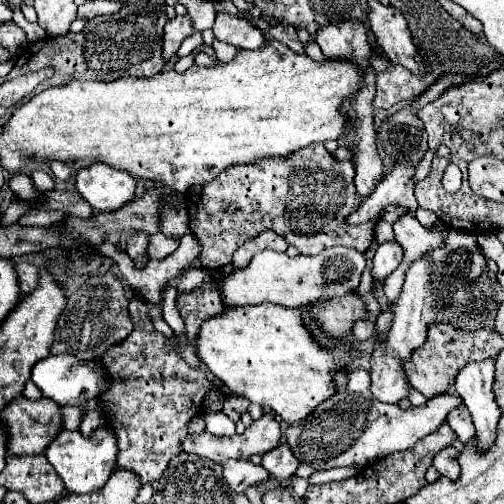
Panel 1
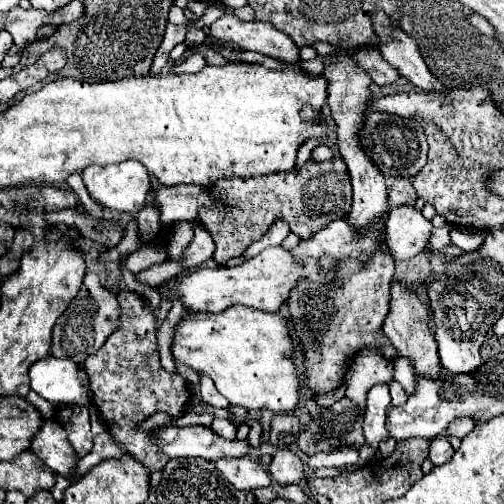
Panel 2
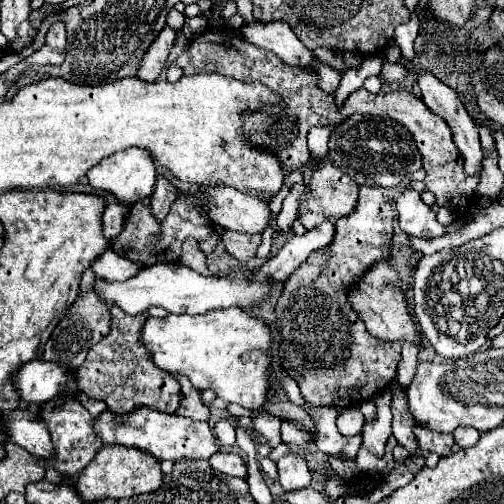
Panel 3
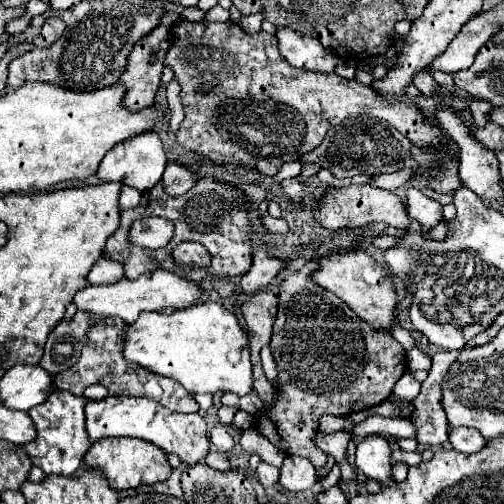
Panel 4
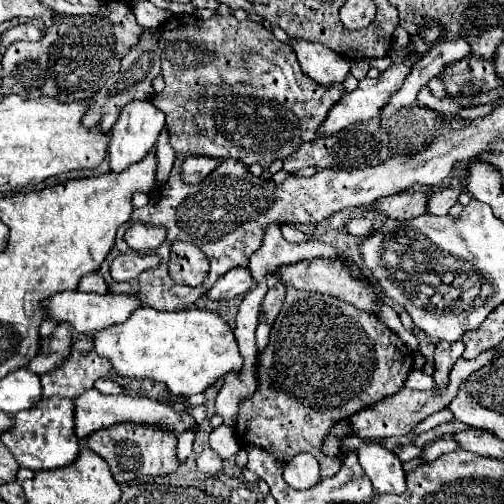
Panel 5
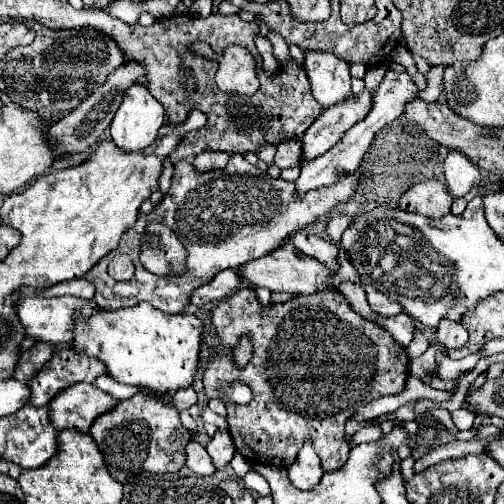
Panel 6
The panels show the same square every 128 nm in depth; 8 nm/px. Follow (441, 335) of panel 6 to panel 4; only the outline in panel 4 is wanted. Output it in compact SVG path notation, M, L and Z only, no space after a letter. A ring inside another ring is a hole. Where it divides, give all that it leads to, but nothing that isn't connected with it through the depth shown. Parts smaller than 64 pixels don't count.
M440 350L432 356L430 374L422 382L422 390L414 400L416 412L412 422L418 428L416 434L418 444L432 446L448 440L448 420L440 404L440 394L442 394L444 376L448 374L450 366L456 362L458 354L460 354L458 350Z

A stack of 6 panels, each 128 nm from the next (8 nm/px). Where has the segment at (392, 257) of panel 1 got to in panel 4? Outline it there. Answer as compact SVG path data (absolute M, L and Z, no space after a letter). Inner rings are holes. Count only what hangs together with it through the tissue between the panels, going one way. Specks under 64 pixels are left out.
M408 188L406 208L410 218L414 218L424 226L436 226L442 218L442 204L428 196L422 196L422 192L416 188Z

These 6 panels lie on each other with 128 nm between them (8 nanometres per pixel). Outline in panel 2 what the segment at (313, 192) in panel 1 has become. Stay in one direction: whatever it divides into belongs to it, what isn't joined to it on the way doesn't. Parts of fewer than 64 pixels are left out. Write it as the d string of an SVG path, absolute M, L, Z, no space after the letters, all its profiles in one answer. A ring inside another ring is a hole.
M340 156L314 164L308 160L300 170L292 170L288 174L220 180L212 184L210 190L216 192L216 196L222 200L228 200L228 210L200 210L200 222L216 242L216 252L212 258L222 266L230 258L242 256L244 250L252 242L260 240L270 224L278 218L286 220L290 230L304 240L324 228L324 224L344 218L348 214L348 206L352 204L352 186L348 180L346 164Z

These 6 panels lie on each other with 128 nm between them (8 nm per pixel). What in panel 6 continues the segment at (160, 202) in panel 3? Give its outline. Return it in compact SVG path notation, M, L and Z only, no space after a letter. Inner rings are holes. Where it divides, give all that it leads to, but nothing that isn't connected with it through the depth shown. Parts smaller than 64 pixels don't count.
M208 150L208 152L202 152L200 156L196 156L194 166L196 166L196 170L204 170L204 172L208 172L208 170L224 168L224 166L228 164L228 160L230 160L230 154Z

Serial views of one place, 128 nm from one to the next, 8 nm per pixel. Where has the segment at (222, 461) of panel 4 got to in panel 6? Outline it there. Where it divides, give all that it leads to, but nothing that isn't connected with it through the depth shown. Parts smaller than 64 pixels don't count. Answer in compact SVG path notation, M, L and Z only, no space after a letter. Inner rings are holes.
M190 440L188 446L186 446L186 466L188 466L194 474L200 474L200 476L210 476L210 474L214 474L212 460L210 460L206 448L204 448L202 444L198 444L196 440Z

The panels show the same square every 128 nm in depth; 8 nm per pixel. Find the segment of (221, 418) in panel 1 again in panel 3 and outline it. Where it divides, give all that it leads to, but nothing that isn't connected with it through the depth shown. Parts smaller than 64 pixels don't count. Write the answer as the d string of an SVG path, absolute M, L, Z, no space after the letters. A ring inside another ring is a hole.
M218 420L214 426L214 436L220 446L232 446L236 442L236 432L230 420Z

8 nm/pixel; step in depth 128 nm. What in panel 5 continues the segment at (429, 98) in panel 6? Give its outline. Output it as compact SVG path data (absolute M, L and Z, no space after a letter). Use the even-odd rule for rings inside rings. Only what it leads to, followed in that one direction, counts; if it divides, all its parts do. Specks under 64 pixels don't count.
M470 56L448 64L440 78L448 94L460 92L464 82L474 82L474 86L480 90L494 90L502 86L502 80L494 72L492 60L482 60L478 56Z

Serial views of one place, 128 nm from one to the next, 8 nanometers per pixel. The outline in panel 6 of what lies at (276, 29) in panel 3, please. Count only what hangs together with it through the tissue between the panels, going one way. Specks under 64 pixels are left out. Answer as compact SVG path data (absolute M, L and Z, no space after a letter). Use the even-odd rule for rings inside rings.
M304 52L304 72L312 84L314 98L328 110L352 94L350 64L328 52Z

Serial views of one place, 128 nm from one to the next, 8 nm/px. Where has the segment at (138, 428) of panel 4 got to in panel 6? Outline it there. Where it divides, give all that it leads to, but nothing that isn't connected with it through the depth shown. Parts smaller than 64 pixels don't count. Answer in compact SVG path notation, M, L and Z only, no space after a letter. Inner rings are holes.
M72 384L60 390L48 404L50 420L56 430L76 428L80 432L88 432L92 422L110 408L116 406L118 400L104 394L94 384Z

